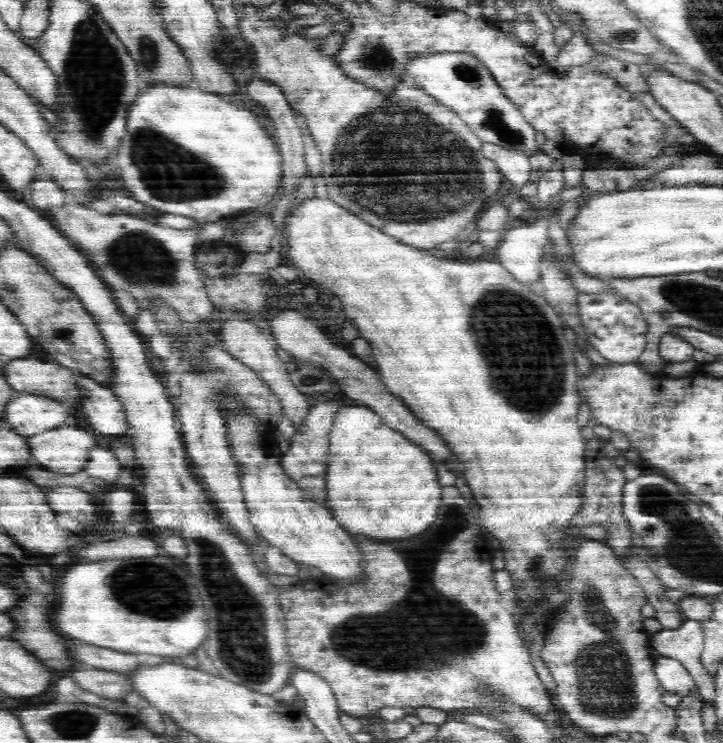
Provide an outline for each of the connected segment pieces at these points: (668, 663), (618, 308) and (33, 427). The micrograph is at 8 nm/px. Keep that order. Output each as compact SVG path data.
M664 656L656 657L655 674L667 692L679 693L681 696L688 692L694 680L679 661Z
M577 293L578 308L592 346L614 365L636 363L646 348L647 322L636 305L617 294Z
M22 394L6 408L5 420L14 432L22 436L34 436L48 429L66 424L68 412L59 402L51 398L40 398Z

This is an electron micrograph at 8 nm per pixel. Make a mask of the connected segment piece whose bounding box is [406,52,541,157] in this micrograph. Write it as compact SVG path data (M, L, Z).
M455 52L420 57L407 68L407 74L406 80L412 78L418 89L426 91L444 106L454 110L483 142L513 152L522 152L528 157L541 153L541 148L536 143L535 129L526 122L518 107L492 79L490 71L474 56Z

